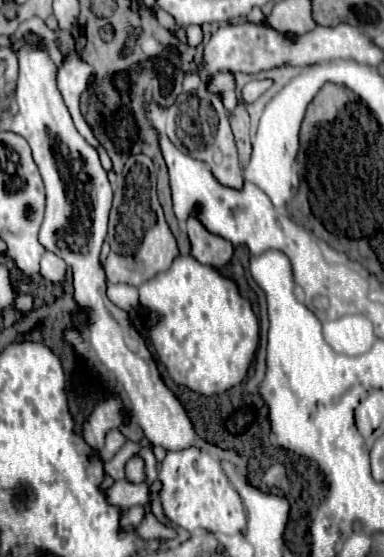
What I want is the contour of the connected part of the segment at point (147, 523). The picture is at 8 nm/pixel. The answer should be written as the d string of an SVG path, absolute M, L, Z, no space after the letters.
M150 512L144 516L142 524L138 526L138 536L144 540L154 540L154 538L176 538L176 532L162 526Z

